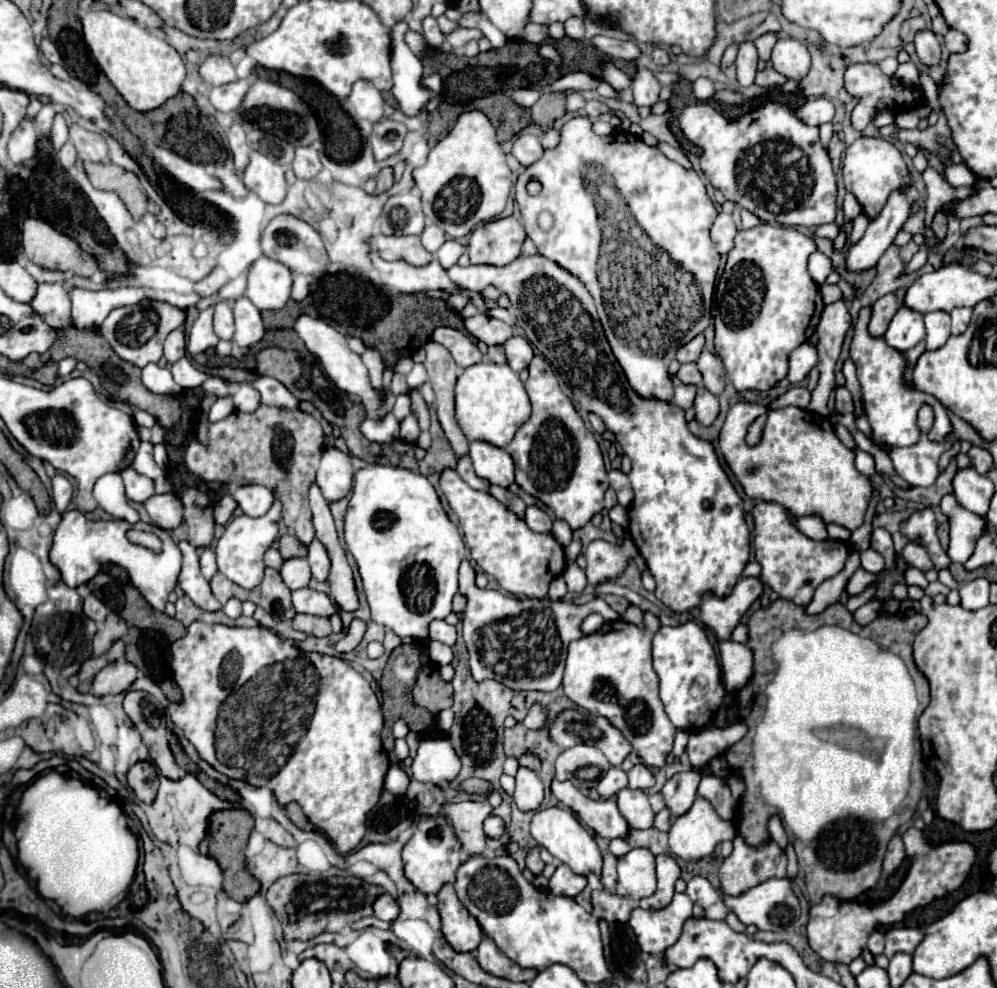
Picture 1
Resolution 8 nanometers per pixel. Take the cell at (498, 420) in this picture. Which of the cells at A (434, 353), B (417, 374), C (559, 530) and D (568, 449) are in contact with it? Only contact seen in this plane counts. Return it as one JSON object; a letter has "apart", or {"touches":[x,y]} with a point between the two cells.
{"A":{"touches":[454,409]},"B":"apart","C":"apart","D":{"touches":[527,418]}}

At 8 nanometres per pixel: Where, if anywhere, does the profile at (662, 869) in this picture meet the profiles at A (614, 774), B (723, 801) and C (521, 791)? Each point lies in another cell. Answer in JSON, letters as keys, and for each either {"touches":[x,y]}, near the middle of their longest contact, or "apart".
{"A":"apart","B":"apart","C":"apart"}

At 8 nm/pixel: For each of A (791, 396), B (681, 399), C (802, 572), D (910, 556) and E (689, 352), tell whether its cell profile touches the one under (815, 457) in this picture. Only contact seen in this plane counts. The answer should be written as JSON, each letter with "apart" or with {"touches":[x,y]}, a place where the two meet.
{"A":{"touches":[786,406]},"B":"apart","C":{"touches":[777,503]},"D":"apart","E":"apart"}

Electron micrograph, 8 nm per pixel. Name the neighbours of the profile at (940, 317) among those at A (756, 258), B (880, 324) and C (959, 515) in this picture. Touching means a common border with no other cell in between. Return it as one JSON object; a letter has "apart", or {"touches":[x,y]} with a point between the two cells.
{"A":"apart","B":"apart","C":"apart"}

